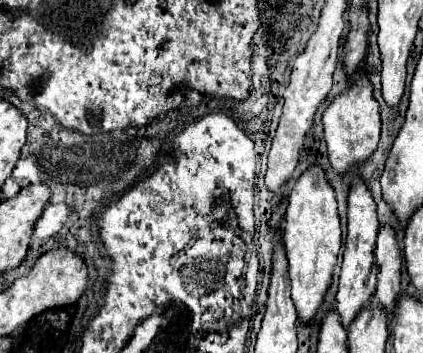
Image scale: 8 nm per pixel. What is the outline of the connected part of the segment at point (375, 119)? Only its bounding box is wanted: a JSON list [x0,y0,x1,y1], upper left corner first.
[323,71,379,175]

